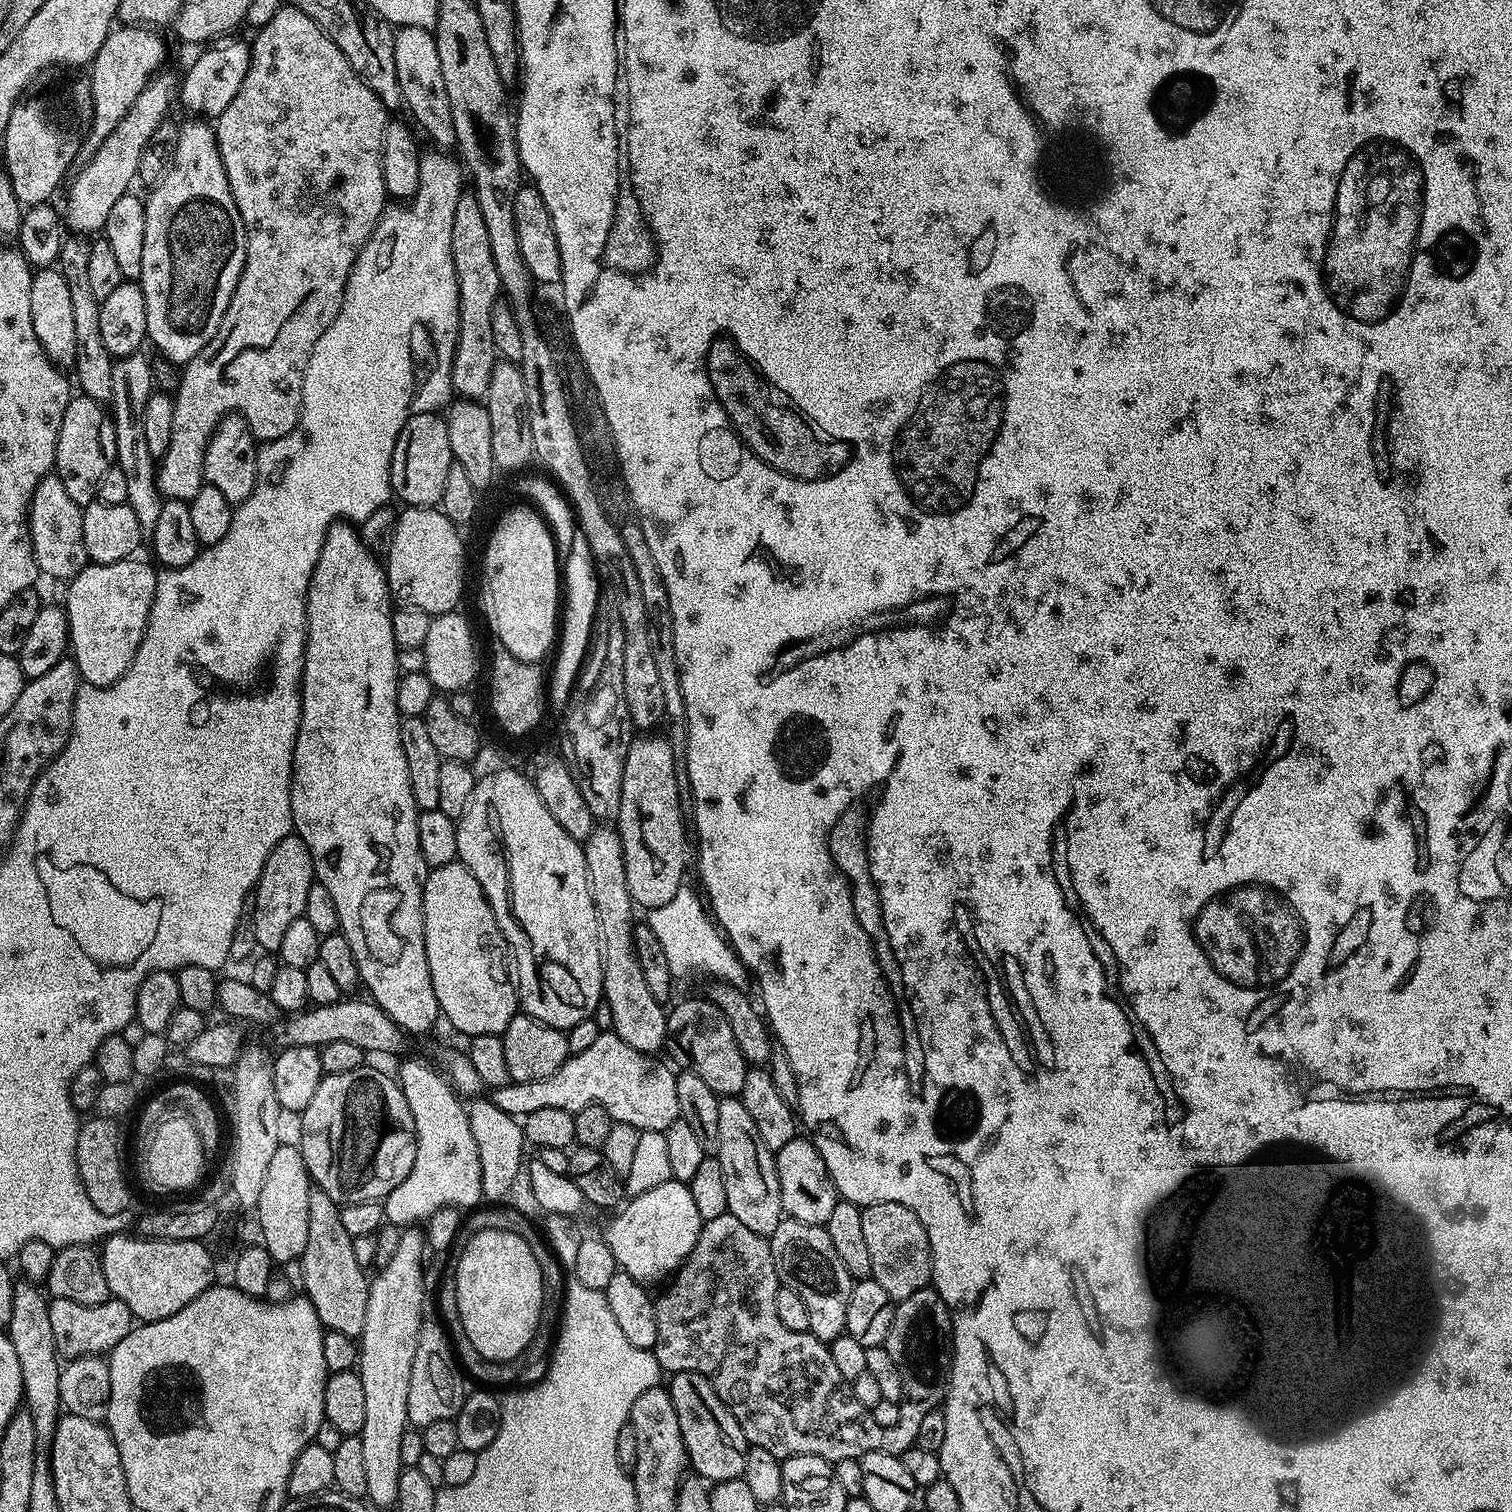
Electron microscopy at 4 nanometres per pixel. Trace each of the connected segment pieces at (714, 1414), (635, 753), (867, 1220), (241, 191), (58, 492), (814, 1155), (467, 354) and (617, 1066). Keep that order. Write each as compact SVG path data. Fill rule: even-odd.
M677 1372L671 1380L667 1390L678 1414L678 1430L682 1430L682 1442L688 1451L691 1471L709 1482L741 1479L746 1470L750 1445L734 1414L730 1414L712 1383L702 1374Z
M636 738L626 754L626 766L622 770L622 802L614 824L624 846L626 886L632 895L633 905L640 907L641 904L644 910L666 906L685 883L684 814L680 810L682 790L676 778L677 763L667 739L648 741Z
M878 1202L877 1204L869 1204L861 1207L860 1213L862 1214L862 1234L866 1241L866 1247L870 1253L870 1266L872 1267L871 1279L876 1280L878 1282L878 1286L882 1286L882 1290L886 1290L886 1294L890 1294L890 1298L894 1302L910 1298L910 1294L914 1294L918 1290L929 1287L932 1279L932 1255L930 1254L930 1242L928 1241L928 1235L922 1226L922 1222L918 1222L918 1214L914 1214L914 1210L910 1210L898 1202Z
M282 6L278 10L278 14L274 14L274 18L270 18L270 22L266 22L266 26L262 26L255 33L256 42L253 41L251 45L252 50L252 62L250 64L250 70L246 74L246 78L242 82L242 90L238 90L238 94L234 94L234 102L230 102L230 106L226 106L226 110L222 110L220 116L215 117L214 127L216 129L216 141L218 142L218 148L222 154L222 164L226 170L226 178L230 182L230 190L234 194L234 202L238 206L238 214L242 218L245 230L248 231L248 249L246 250L246 262L244 263L244 269L240 275L240 281L238 286L234 290L234 294L230 298L230 306L226 306L226 314L222 314L222 322L218 326L218 330L214 334L214 338L210 342L206 342L206 346L202 346L202 350L198 350L198 354L192 360L188 361L187 364L183 365L182 371L184 372L178 376L178 388L180 384L180 390L177 394L174 394L173 403L173 414L174 418L174 430L170 434L170 446L163 460L161 461L159 470L156 473L156 486L161 497L167 498L169 500L183 500L185 502L190 501L194 498L194 494L198 494L200 485L204 483L204 447L208 444L208 439L212 437L212 430L219 423L220 417L235 410L237 412L243 412L245 418L247 418L250 425L251 431L253 433L259 434L259 432L268 432L266 434L268 440L277 440L282 438L290 429L295 426L298 418L300 417L300 403L302 402L302 382L304 381L304 371L308 365L308 359L310 354L314 350L314 342L318 342L318 338L322 338L322 334L326 334L326 326L330 326L330 322L334 322L334 318L338 314L338 310L342 307L342 298L344 297L344 287L348 281L348 276L352 273L352 267L354 262L358 258L358 254L362 250L362 246L370 238L370 234L374 229L376 229L377 222L380 221L381 216L384 214L384 209L386 207L386 197L388 196L388 191L384 185L384 179L382 178L382 138L384 137L384 131L388 125L390 119L389 109L385 108L383 102L381 102L378 94L374 89L368 85L363 78L360 77L355 70L350 66L350 62L346 58L346 54L342 54L342 50L338 50L338 46L334 46L334 42L327 36L322 29L313 22L306 14L302 14L302 10L291 6Z
M55 474L40 483L28 511L28 535L32 537L32 553L37 569L52 580L73 580L90 563L86 542L82 538L84 509L66 494L66 486Z
M797 1138L786 1142L776 1157L778 1186L782 1194L782 1206L791 1219L807 1224L827 1225L830 1214L838 1199L836 1183L828 1173L826 1162L816 1145L808 1138ZM804 1139L804 1140L803 1140Z
M461 191L458 206L454 206L450 252L460 294L460 335L456 340L456 358L452 363L452 387L461 397L484 398L490 386L491 370L498 361L494 334L490 334L490 310L499 299L501 290L490 247L490 234L486 230L482 206L478 204L475 191Z
M602 1030L598 1038L587 1050L577 1056L569 1055L558 1070L550 1078L539 1079L538 1082L518 1083L511 1081L507 1086L497 1088L493 1091L492 1099L500 1110L513 1118L523 1118L533 1113L534 1110L548 1108L564 1109L575 1114L583 1110L588 1104L600 1104L609 1112L615 1123L630 1125L636 1131L661 1132L680 1117L680 1107L677 1098L677 1075L667 1063L656 1060L655 1055L645 1054L634 1050L630 1042L622 1042L618 1034L611 1030Z

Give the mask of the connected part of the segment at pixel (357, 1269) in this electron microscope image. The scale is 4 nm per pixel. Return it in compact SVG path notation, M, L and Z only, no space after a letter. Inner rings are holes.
M313 1186L310 1190L310 1234L306 1234L306 1250L298 1261L304 1279L303 1295L314 1306L320 1323L330 1332L359 1337L366 1322L366 1298L369 1277L354 1258L352 1236L346 1234L340 1217L341 1205L330 1194Z

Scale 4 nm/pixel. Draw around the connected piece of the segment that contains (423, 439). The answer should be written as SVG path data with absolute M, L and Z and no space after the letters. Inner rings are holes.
M434 412L414 414L402 426L398 434L398 442L394 446L394 458L392 459L392 490L395 499L401 500L401 505L413 508L427 508L439 505L442 498L442 490L446 490L446 474L450 474L450 466L454 463L450 450L450 434L448 422L443 415Z

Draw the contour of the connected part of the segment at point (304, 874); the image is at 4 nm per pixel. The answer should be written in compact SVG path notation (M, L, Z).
M295 834L282 838L282 842L270 850L270 858L266 858L266 866L262 866L260 881L254 889L256 901L250 919L257 949L268 954L279 953L286 929L303 917L313 883L312 855L306 842L302 842L302 838Z

